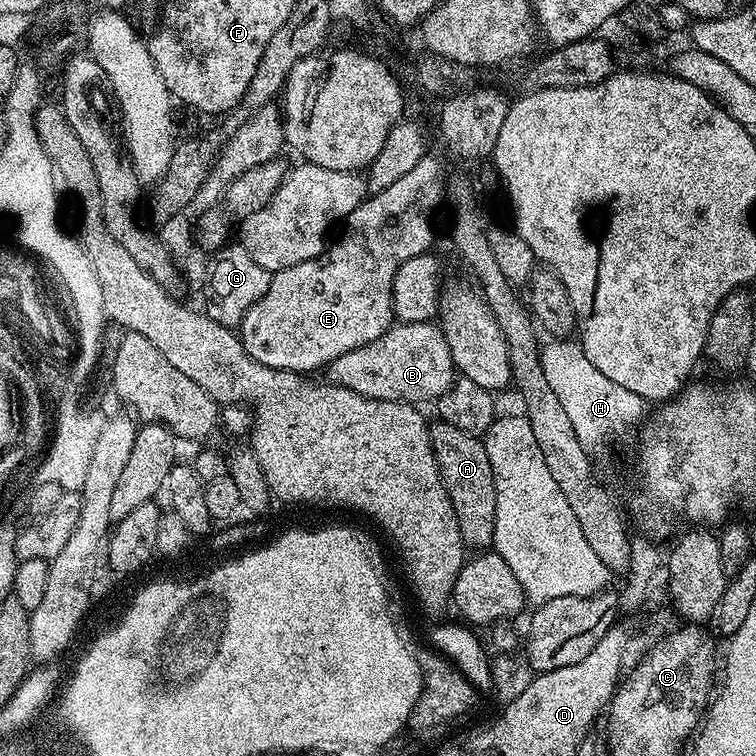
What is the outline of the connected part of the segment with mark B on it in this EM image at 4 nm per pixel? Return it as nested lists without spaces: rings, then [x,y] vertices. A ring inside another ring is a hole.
[[[414,322],[413,324],[397,323],[389,327],[387,332],[374,342],[366,346],[358,346],[330,362],[326,369],[327,379],[333,384],[342,386],[346,390],[354,390],[354,394],[362,394],[368,398],[379,400],[402,400],[406,404],[419,405],[419,400],[435,402],[440,399],[446,390],[450,390],[458,373],[454,362],[450,358],[450,346],[444,337],[444,331],[440,329],[439,323]]]

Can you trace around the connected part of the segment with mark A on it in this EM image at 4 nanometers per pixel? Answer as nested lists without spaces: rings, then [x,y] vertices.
[[[437,419],[435,423],[428,430],[430,442],[446,494],[456,511],[464,543],[469,549],[476,548],[472,550],[487,549],[494,538],[495,484],[486,446],[481,437],[458,430],[458,426],[450,426],[450,422]]]

